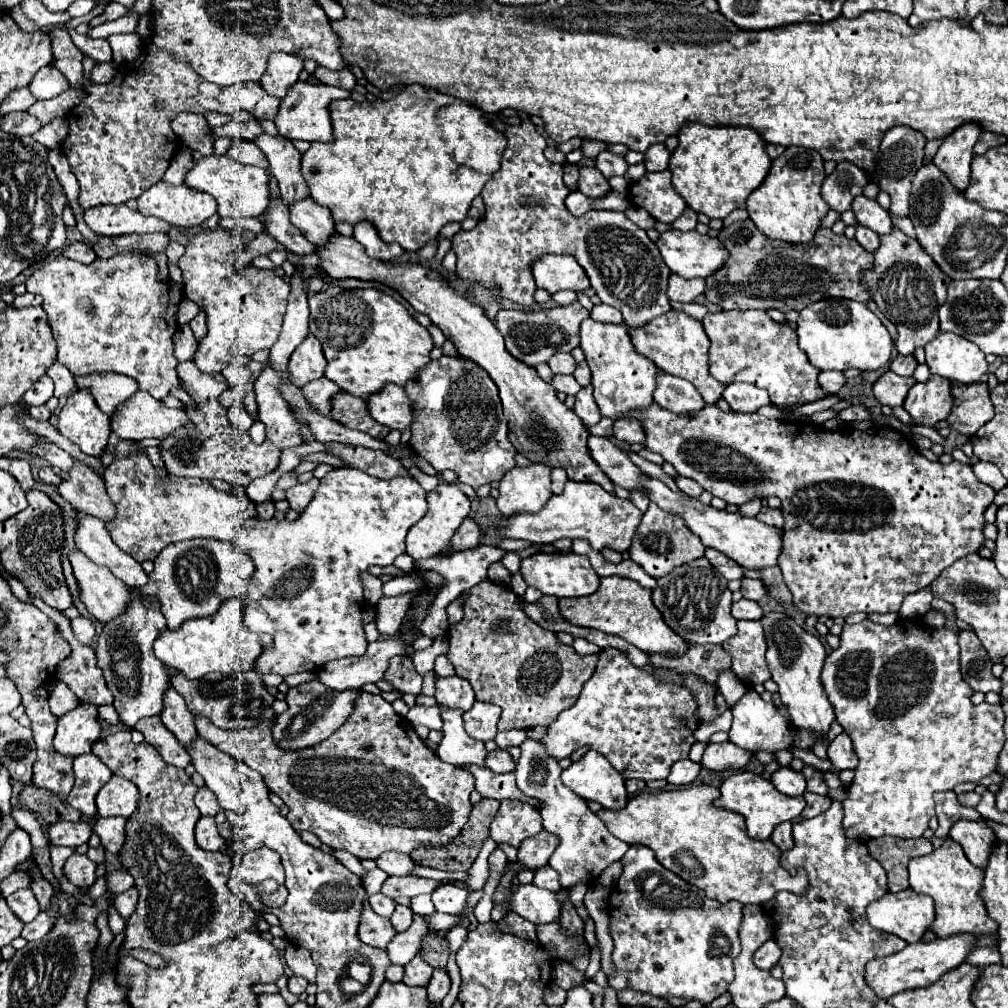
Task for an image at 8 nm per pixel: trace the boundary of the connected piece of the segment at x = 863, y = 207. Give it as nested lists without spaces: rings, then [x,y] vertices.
[[[857,196],[853,200],[853,212],[857,216],[857,222],[865,228],[871,228],[877,234],[889,234],[891,232],[891,218],[889,212],[883,210],[877,200],[865,198],[865,196]]]

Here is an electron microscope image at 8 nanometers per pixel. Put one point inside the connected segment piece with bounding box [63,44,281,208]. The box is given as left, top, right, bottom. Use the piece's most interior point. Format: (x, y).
(121, 142)

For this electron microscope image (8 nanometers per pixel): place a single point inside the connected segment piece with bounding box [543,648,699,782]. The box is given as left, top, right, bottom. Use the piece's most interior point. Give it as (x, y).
(642, 725)

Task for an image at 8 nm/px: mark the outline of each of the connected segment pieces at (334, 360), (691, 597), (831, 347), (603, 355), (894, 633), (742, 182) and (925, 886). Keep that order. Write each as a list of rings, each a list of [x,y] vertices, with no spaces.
[[[327,288],[309,298],[309,332],[321,342],[327,358],[325,376],[341,390],[355,396],[371,396],[387,384],[405,386],[421,366],[429,364],[433,340],[421,324],[413,320],[403,304],[375,288]]]
[[[707,558],[683,564],[683,568],[675,568],[669,576],[659,578],[657,588],[653,590],[653,604],[663,614],[667,626],[691,644],[723,644],[737,632],[737,620],[731,616],[731,590],[727,588],[727,580],[717,574],[717,570],[709,564]]]
[[[827,298],[803,308],[797,318],[797,336],[799,348],[821,370],[877,370],[889,362],[893,348],[885,324],[865,304],[843,298]]]
[[[593,318],[583,320],[581,350],[591,368],[593,396],[603,416],[609,416],[611,420],[623,418],[629,410],[647,408],[653,402],[657,366],[633,348],[629,328],[625,324],[607,324]]]
[[[863,620],[859,624],[845,624],[843,634],[841,634],[841,646],[833,650],[823,666],[821,674],[825,692],[831,700],[831,706],[835,710],[837,722],[843,726],[843,730],[851,736],[853,748],[859,756],[859,764],[855,768],[853,782],[847,788],[847,798],[843,800],[843,828],[851,838],[859,838],[861,834],[867,834],[869,838],[881,838],[881,836],[897,836],[897,838],[919,838],[927,830],[929,820],[935,816],[935,804],[933,804],[933,794],[939,790],[951,790],[955,784],[961,782],[979,782],[983,776],[995,772],[997,756],[1003,748],[1003,720],[1005,714],[1001,710],[1001,704],[971,704],[971,686],[963,680],[961,670],[959,670],[959,644],[957,644],[957,632],[951,628],[929,628],[921,620],[899,620],[893,626],[881,626],[869,620]]]
[[[699,122],[687,124],[679,132],[679,146],[671,156],[669,170],[673,172],[673,186],[685,198],[687,206],[703,212],[709,218],[727,218],[735,208],[745,208],[747,196],[765,180],[771,168],[771,158],[765,152],[765,140],[753,130],[743,126],[703,126]]]
[[[947,838],[941,848],[933,850],[927,856],[915,858],[909,864],[911,890],[919,894],[929,894],[935,900],[937,914],[935,922],[931,924],[931,930],[935,930],[939,938],[963,932],[977,934],[979,948],[985,948],[985,946],[995,946],[997,940],[995,940],[995,920],[987,916],[983,898],[979,898],[981,882],[983,882],[983,870],[979,870],[975,864],[967,860],[963,848],[953,838]]]

